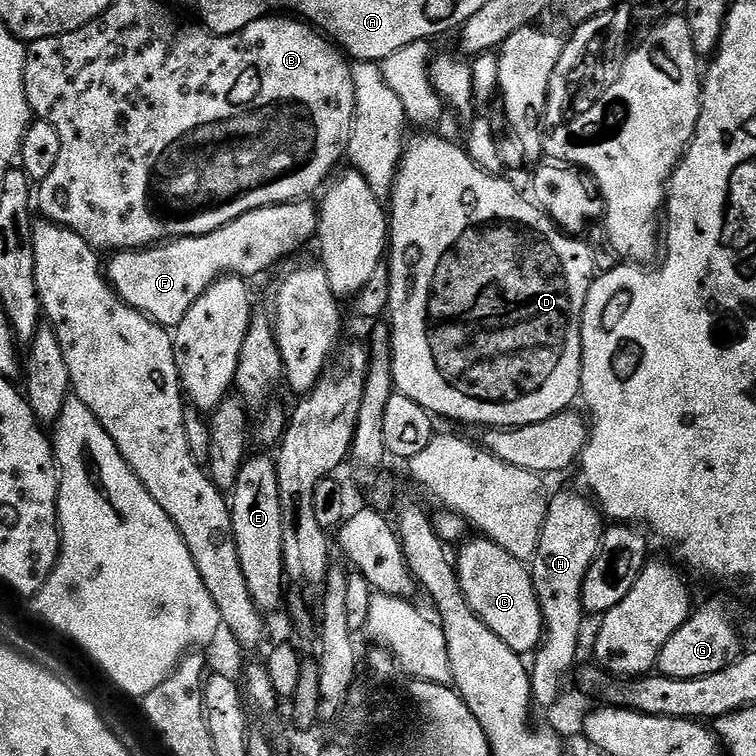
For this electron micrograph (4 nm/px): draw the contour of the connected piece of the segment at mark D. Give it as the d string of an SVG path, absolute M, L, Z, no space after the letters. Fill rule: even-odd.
M416 134L407 141L390 197L390 251L386 256L390 298L387 311L392 314L392 365L399 395L418 402L433 417L445 416L460 424L484 424L488 428L521 428L542 422L577 403L582 374L582 338L580 319L593 280L598 275L592 252L575 235L559 227L527 195L523 196L503 175L484 172L463 147L451 144L436 134Z

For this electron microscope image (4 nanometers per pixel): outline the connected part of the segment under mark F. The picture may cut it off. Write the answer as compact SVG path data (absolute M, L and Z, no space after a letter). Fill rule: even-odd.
M311 199L292 200L288 204L271 204L258 210L250 210L250 214L242 214L242 218L234 218L234 222L226 222L218 230L201 236L187 236L170 240L150 248L129 248L126 252L113 252L106 260L106 275L120 299L125 300L131 308L148 316L156 324L174 330L182 322L182 318L210 290L210 286L221 276L260 276L268 272L279 260L296 252L308 239L317 235L320 227L320 213Z

